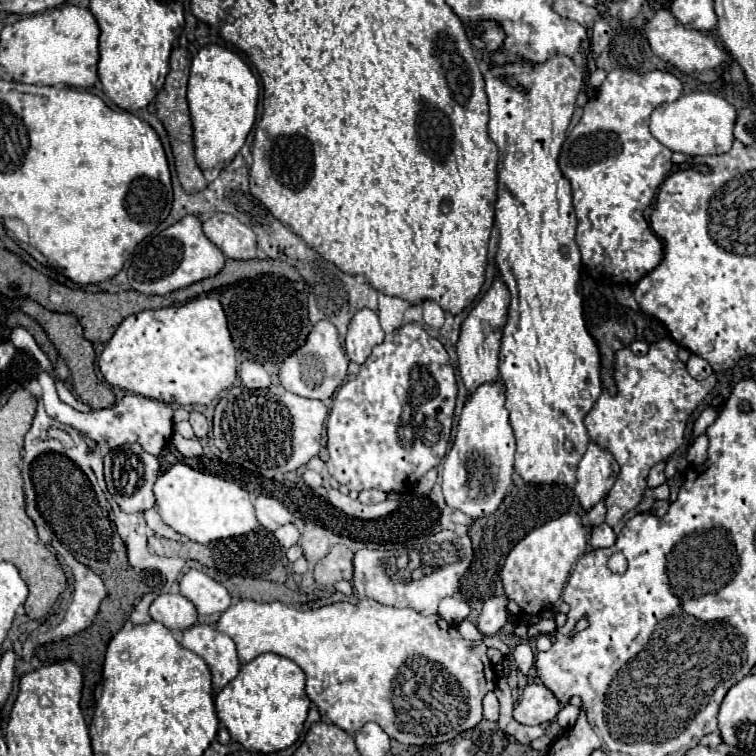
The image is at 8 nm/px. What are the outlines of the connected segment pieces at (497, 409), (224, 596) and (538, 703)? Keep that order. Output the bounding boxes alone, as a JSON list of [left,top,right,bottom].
[[442,380,516,518],[180,568,232,614],[514,684,560,724]]

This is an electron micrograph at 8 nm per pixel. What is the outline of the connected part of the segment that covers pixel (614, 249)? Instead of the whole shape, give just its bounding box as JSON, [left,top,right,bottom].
[558,70,682,286]

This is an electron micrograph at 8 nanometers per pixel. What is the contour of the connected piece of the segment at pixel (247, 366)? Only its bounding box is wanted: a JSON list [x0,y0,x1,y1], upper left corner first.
[238,362,270,388]

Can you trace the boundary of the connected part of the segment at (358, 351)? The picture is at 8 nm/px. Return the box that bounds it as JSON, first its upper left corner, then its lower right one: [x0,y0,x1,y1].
[346,308,384,364]

